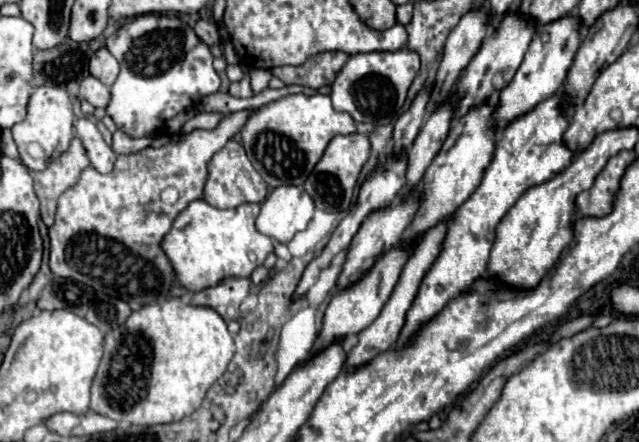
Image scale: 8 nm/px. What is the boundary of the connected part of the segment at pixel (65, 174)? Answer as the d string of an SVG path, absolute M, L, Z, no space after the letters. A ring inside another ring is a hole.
M74 137L70 143L70 149L66 153L62 153L58 159L54 159L42 173L32 173L34 189L40 199L42 221L46 223L46 227L52 227L52 223L54 223L56 199L80 179L80 173L88 165L90 163L88 163L86 151L84 151L80 139Z

